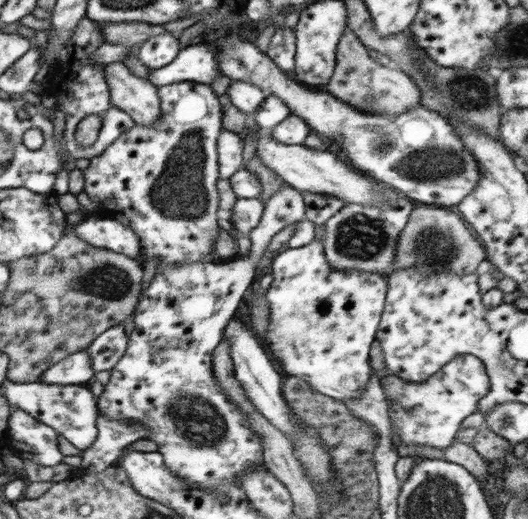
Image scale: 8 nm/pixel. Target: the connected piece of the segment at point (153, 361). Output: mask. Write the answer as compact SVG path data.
M292 186L281 187L279 192L273 193L270 199L264 203L263 216L260 218L259 224L248 234L248 238L251 240L251 252L249 255L243 256L242 258L236 257L230 261L225 262L192 262L185 263L181 266L166 266L162 273L158 272L151 283L141 295L138 305L136 306L135 313L133 314L134 320L134 331L129 336L128 349L126 353L122 355L122 359L112 367L111 377L107 381L108 385L104 387L102 395L97 399L98 410L113 419L133 419L133 421L139 421L141 425L147 427L147 439L157 443L157 452L162 454L164 458L164 464L166 468L176 474L178 478L189 483L189 487L195 487L196 489L210 489L215 491L219 483L231 483L236 481L240 483L242 474L252 468L252 466L258 466L263 463L263 441L262 438L253 432L252 426L250 425L249 419L245 416L245 413L240 411L240 407L236 407L232 401L226 399L226 395L222 393L222 387L218 385L218 380L212 373L212 355L216 347L222 342L226 324L230 322L236 313L236 309L240 307L242 299L244 299L244 293L246 289L250 287L252 281L254 281L254 272L257 263L260 262L261 257L267 251L267 245L269 241L276 235L281 229L284 229L287 225L292 225L305 217L305 201L303 200L303 193Z

